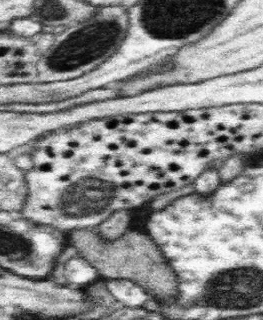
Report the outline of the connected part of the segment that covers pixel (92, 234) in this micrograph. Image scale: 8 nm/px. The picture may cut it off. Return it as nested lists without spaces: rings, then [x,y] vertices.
[[[71,229],[71,233],[67,233],[65,245],[73,247],[77,251],[79,257],[87,259],[93,267],[97,267],[99,275],[103,279],[131,279],[137,285],[141,285],[143,289],[147,289],[147,293],[151,293],[153,297],[171,297],[175,293],[175,275],[173,271],[165,265],[163,257],[159,255],[157,247],[153,243],[149,243],[149,237],[143,235],[143,231],[125,231],[123,235],[119,235],[117,239],[105,239],[99,229]]]

